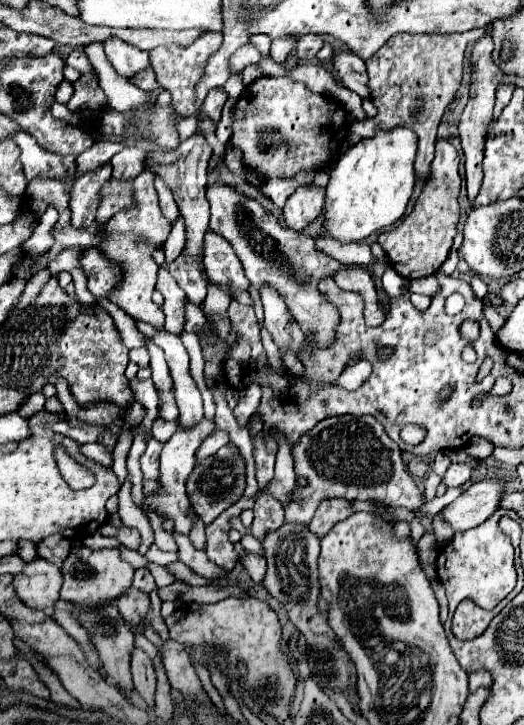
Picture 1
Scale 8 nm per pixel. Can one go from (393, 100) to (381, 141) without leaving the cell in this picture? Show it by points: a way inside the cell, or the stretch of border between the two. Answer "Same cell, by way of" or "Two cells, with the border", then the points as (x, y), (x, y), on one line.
Two cells, with the border (361, 139), (372, 137), (376, 128), (392, 129), (394, 126), (411, 128), (418, 135), (418, 149), (414, 164), (415, 173), (418, 178)

